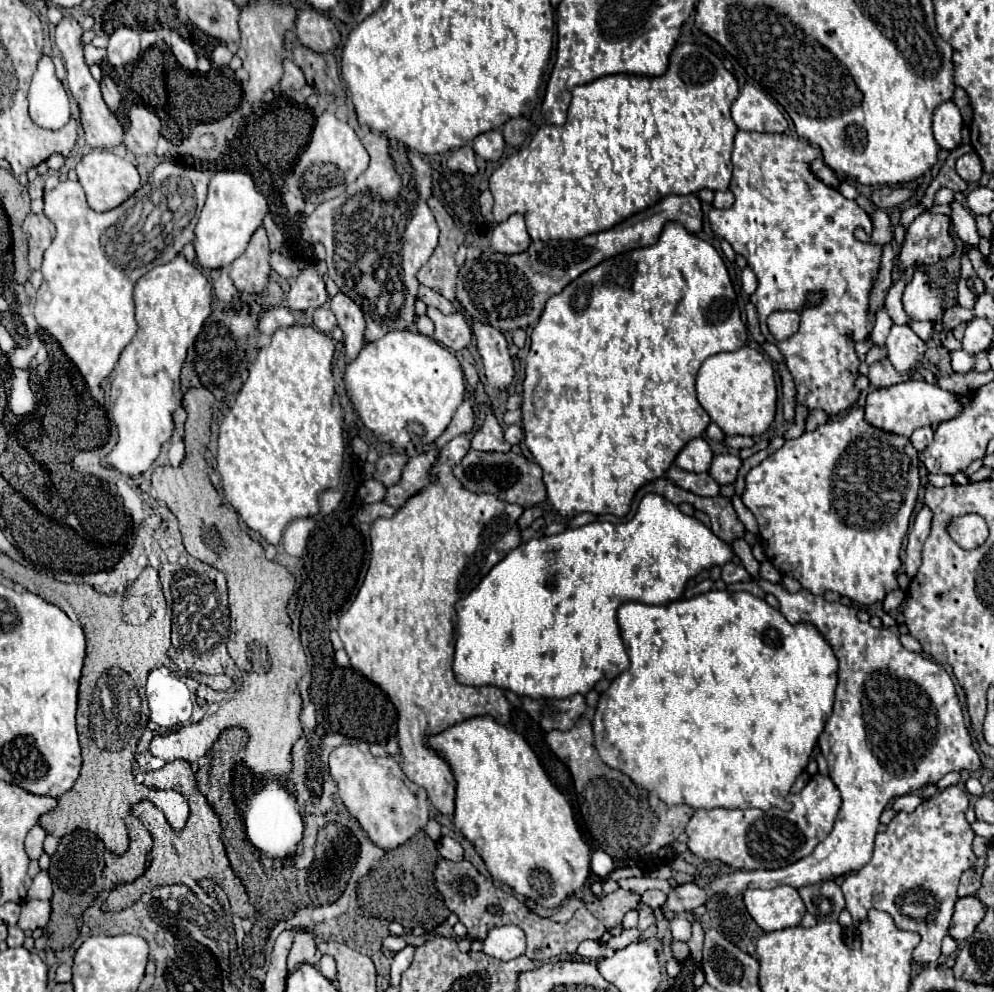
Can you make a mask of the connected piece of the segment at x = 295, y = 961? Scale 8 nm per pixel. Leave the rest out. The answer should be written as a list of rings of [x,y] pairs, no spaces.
[[[299,931],[293,939],[293,947],[289,951],[289,957],[287,957],[287,971],[289,975],[297,971],[299,965],[303,963],[309,963],[309,965],[317,965],[321,959],[319,955],[319,949],[315,945],[315,937],[307,931]]]

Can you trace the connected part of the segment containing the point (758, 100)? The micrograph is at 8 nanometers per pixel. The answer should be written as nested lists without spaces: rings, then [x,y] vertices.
[[[746,83],[731,105],[731,115],[741,131],[785,133],[789,123],[778,104],[760,87]]]

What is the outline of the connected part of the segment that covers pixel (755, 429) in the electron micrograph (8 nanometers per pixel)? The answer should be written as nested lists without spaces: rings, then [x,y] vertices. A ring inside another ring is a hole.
[[[751,347],[711,355],[699,369],[697,395],[701,407],[725,435],[761,435],[775,417],[777,389],[771,361]]]

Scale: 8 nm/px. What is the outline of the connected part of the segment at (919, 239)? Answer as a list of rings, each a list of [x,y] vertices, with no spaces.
[[[921,213],[907,227],[905,243],[899,255],[899,267],[905,271],[913,263],[933,265],[939,259],[947,259],[955,251],[955,243],[951,239],[951,217],[937,213]]]

